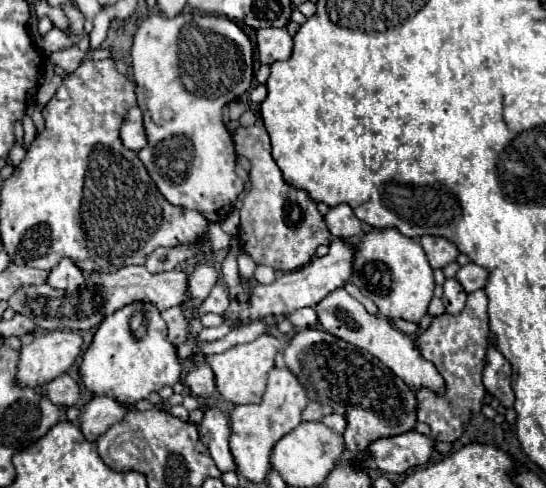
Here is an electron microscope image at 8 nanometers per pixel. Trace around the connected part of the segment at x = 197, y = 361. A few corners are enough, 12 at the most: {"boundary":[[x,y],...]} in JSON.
{"boundary":[[202,354],[192,356],[192,372],[184,384],[192,394],[210,398],[214,392],[212,368]]}

